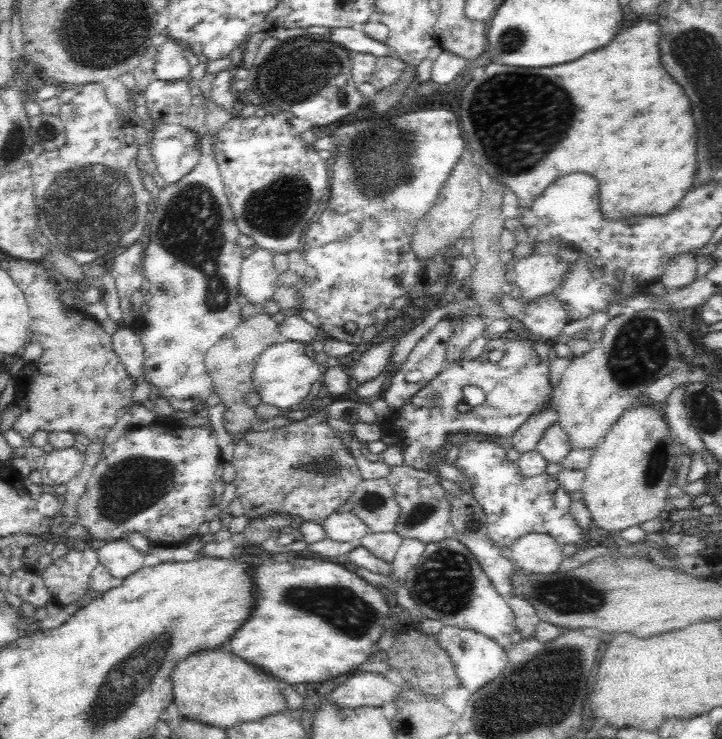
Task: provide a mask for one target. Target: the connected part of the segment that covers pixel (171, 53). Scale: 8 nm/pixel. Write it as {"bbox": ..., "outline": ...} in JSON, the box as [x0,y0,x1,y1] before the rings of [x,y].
{"bbox":[154,39,190,82],"outline":[[[174,39],[158,45],[155,55],[154,78],[160,81],[176,82],[187,80],[190,67],[185,58],[186,48]]]}

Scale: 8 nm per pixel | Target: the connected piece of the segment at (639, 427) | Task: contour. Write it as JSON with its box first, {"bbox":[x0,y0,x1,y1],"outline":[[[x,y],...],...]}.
{"bbox":[582,405,679,535],"outline":[[[638,405],[624,411],[607,432],[601,446],[595,447],[589,466],[585,469],[582,500],[590,512],[592,523],[607,533],[619,535],[625,529],[640,527],[643,522],[666,517],[670,508],[668,488],[675,480],[679,456],[674,449],[676,440],[669,431],[659,407]]]}

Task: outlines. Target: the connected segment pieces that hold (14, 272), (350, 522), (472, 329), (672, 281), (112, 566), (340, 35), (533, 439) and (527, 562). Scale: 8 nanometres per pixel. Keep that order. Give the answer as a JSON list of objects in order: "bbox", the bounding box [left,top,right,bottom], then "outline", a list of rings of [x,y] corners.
[{"bbox":[9,259,135,442],"outline":[[[10,259],[9,276],[24,293],[28,303],[31,323],[31,340],[43,346],[42,356],[34,363],[20,364],[15,370],[15,399],[14,404],[21,412],[11,429],[19,432],[25,439],[31,438],[37,430],[46,432],[66,431],[84,434],[91,442],[103,442],[110,430],[124,416],[134,402],[132,392],[135,389],[132,378],[126,373],[124,365],[113,349],[113,338],[94,319],[90,319],[86,312],[77,310],[76,306],[66,307],[61,303],[59,292],[49,282],[50,267],[27,260]]]},{"bbox":[320,512,369,547],"outline":[[[333,512],[320,524],[325,531],[325,537],[334,543],[350,543],[354,547],[369,533],[368,528],[352,512]]]},{"bbox":[447,315,487,361],"outline":[[[467,315],[460,318],[447,346],[448,361],[460,359],[466,346],[479,336],[485,336],[487,325],[487,322],[481,316]]]},{"bbox":[658,252,697,291],"outline":[[[682,252],[674,256],[669,266],[658,279],[668,291],[687,287],[696,278],[697,264],[694,255],[690,252]]]},{"bbox":[95,541,144,582],"outline":[[[128,541],[97,544],[95,551],[98,562],[108,569],[117,582],[143,567],[144,555],[135,550]]]},{"bbox":[328,27,393,58],"outline":[[[360,27],[330,29],[328,38],[350,54],[372,54],[376,58],[393,54],[385,43],[372,40]]]},{"bbox":[512,407,557,454],"outline":[[[550,407],[531,416],[512,437],[512,448],[519,454],[534,450],[537,448],[538,441],[545,435],[546,429],[557,422],[557,410]]]},{"bbox":[510,533,564,574],"outline":[[[531,533],[516,540],[510,547],[515,568],[536,574],[550,574],[559,570],[564,557],[563,548],[554,538]]]}]

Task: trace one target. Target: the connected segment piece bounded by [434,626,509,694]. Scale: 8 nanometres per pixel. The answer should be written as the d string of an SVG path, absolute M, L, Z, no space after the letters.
M443 626L435 635L434 641L440 649L446 651L456 669L461 686L466 687L471 694L496 679L509 661L503 642L488 639L488 637L474 631L458 629L454 626Z

